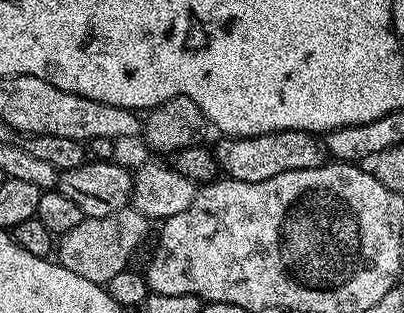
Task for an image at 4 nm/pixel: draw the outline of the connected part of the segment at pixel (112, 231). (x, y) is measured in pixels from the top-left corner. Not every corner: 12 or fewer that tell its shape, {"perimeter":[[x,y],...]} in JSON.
{"perimeter":[[132,209],[84,219],[60,236],[56,262],[108,285],[144,241]]}

